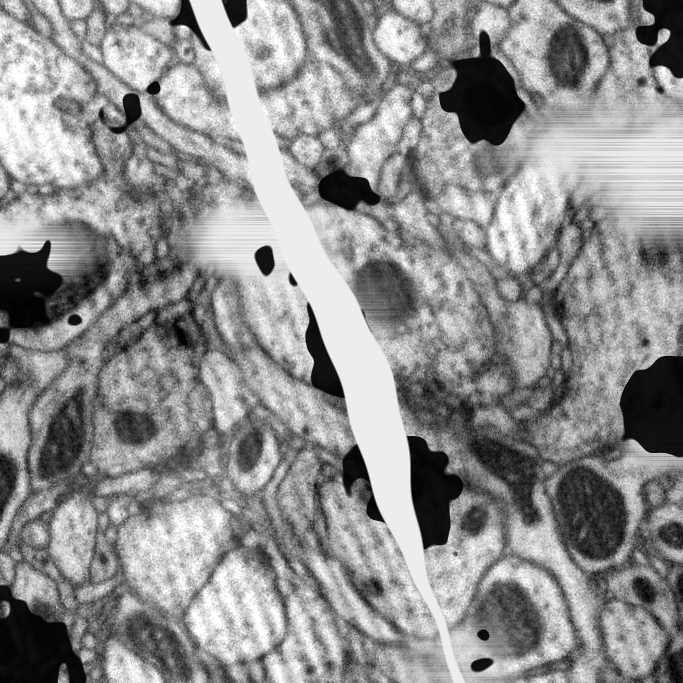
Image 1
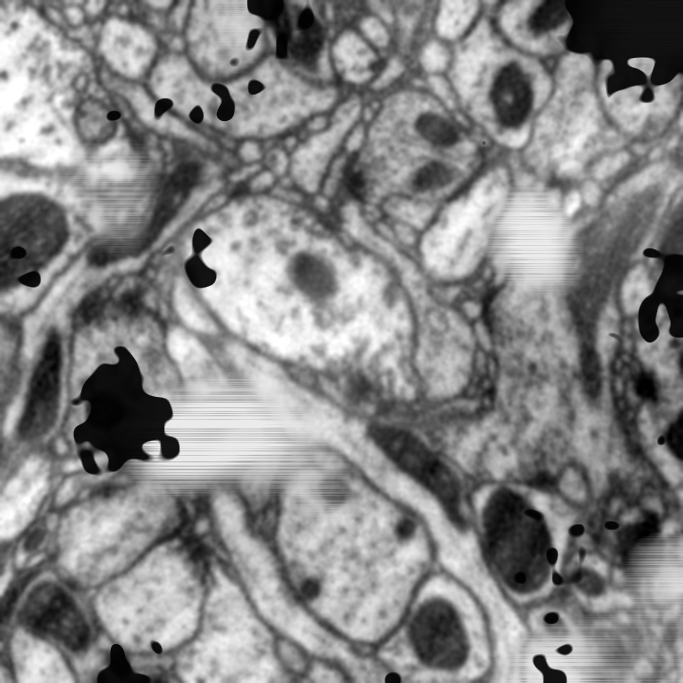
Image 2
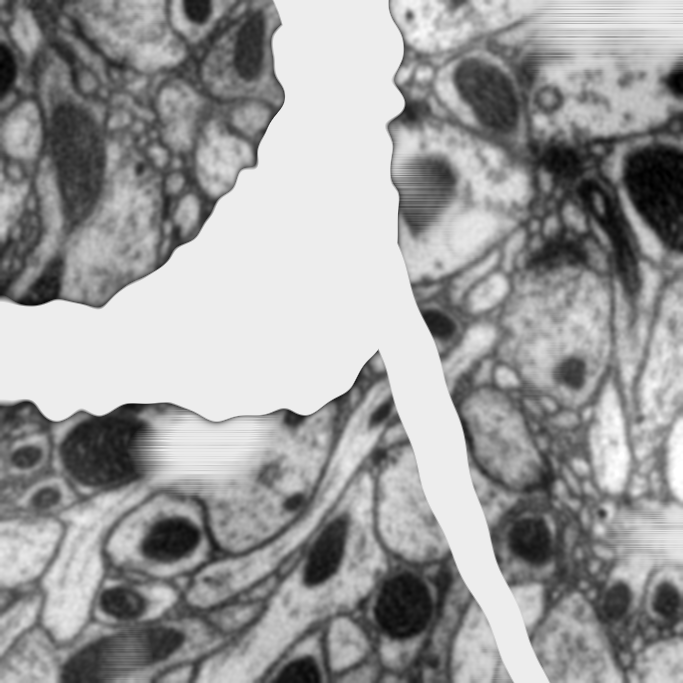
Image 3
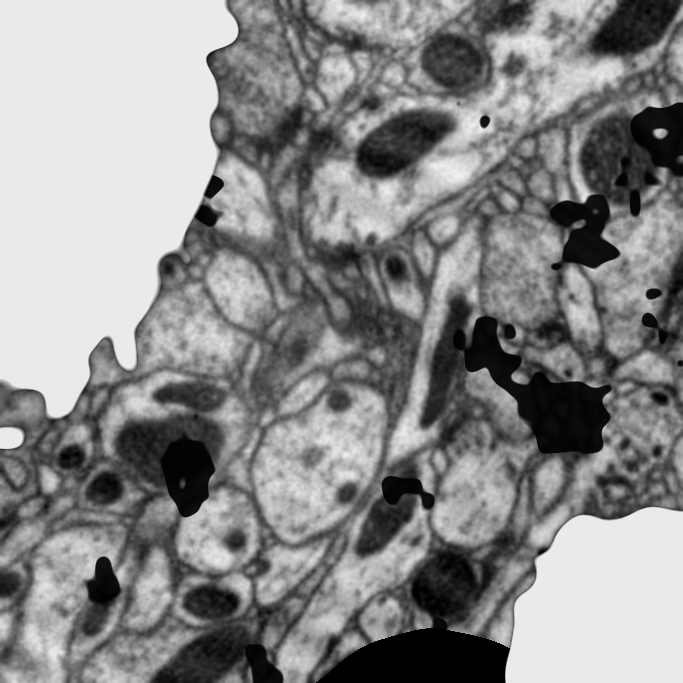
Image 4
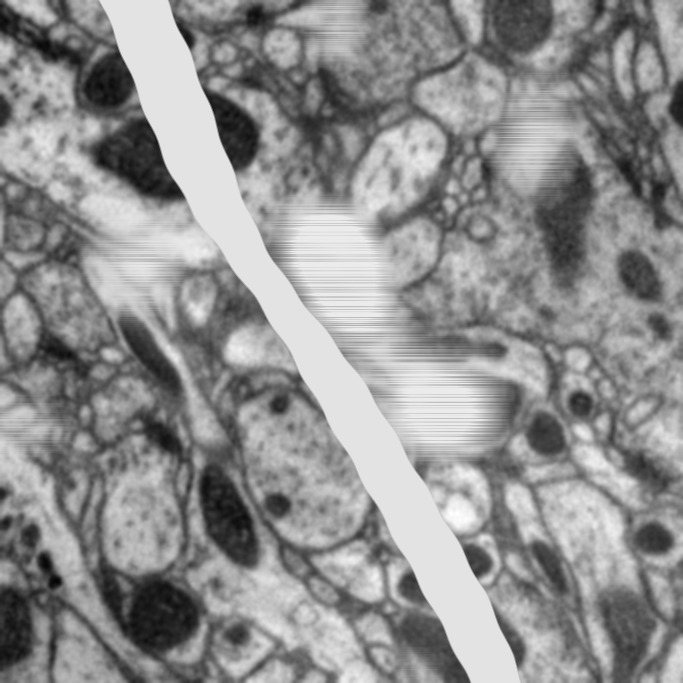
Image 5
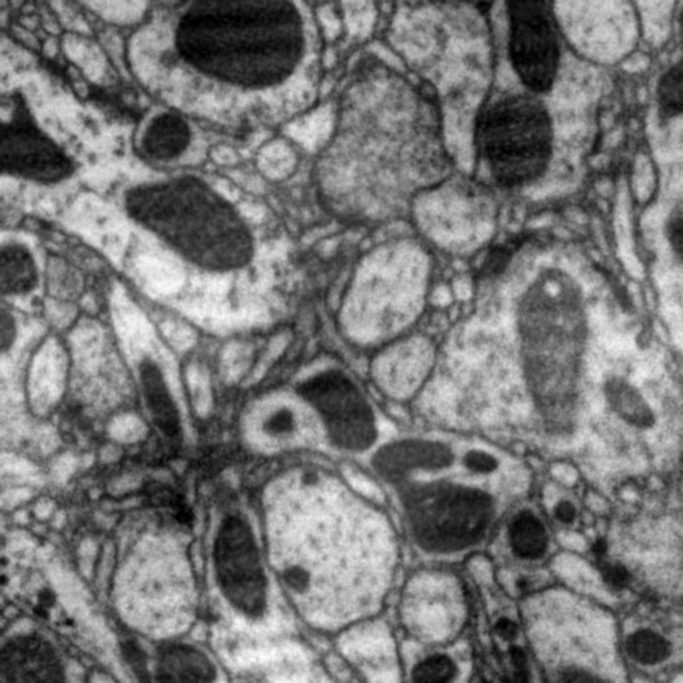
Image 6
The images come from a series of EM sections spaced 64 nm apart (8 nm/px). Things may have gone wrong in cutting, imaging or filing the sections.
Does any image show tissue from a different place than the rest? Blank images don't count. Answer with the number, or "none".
none

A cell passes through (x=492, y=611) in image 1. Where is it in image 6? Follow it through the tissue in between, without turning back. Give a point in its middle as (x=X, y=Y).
(x=433, y=608)

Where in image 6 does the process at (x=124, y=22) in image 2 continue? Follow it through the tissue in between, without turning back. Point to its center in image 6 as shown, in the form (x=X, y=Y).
(x=92, y=63)

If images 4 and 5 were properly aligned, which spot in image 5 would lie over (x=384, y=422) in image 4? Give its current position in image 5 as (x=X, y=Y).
(x=239, y=428)

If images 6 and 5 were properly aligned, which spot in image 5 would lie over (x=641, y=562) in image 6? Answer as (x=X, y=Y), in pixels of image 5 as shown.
(x=654, y=450)

